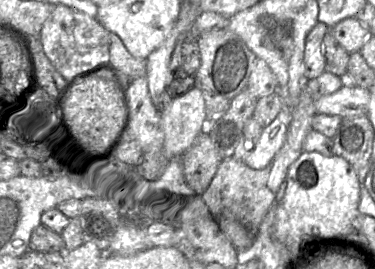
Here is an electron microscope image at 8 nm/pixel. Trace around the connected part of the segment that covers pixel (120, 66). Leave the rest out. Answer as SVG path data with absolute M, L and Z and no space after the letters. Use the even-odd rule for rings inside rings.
M111 32L109 53L112 70L126 86L132 79L146 76L146 60L133 57L120 38Z

